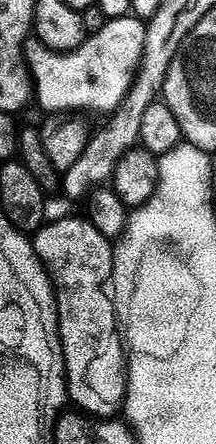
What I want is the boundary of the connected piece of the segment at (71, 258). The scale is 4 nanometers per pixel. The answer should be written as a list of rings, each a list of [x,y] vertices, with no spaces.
[[[66,216],[63,220],[52,220],[33,233],[32,243],[54,289],[58,337],[66,367],[66,394],[75,409],[94,418],[110,418],[117,408],[119,411],[123,407],[126,398],[128,363],[110,287],[114,244],[89,219]]]

